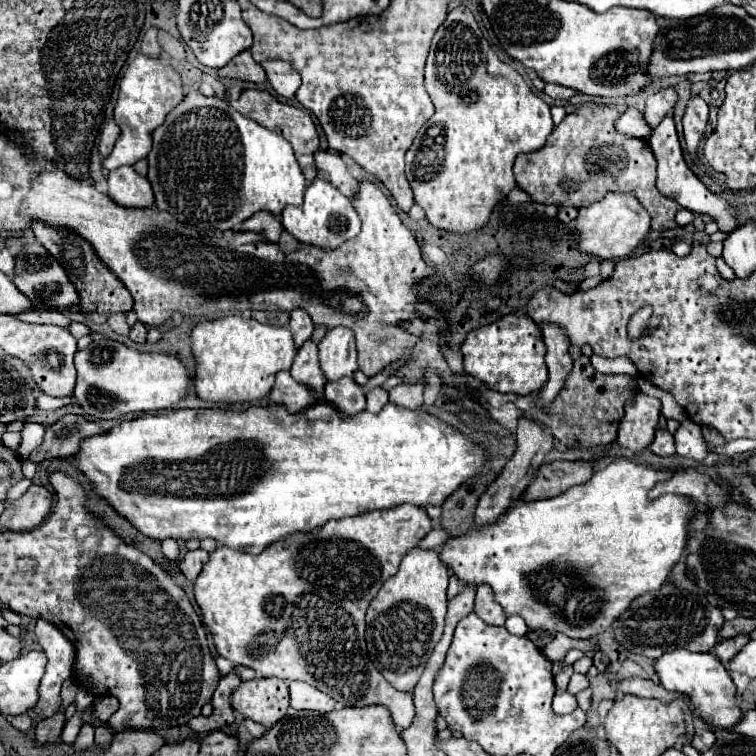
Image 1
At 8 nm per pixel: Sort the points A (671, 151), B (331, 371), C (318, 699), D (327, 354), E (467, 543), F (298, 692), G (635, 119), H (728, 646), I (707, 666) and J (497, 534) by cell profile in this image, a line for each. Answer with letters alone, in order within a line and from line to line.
A
B D
C F
E J
G
H
I

